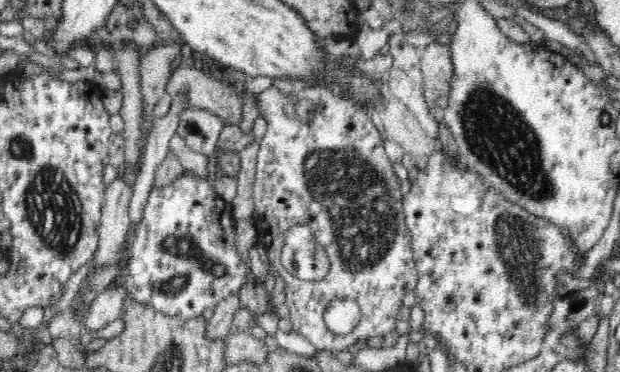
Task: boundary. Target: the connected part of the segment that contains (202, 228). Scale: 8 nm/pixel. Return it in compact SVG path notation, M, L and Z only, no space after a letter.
M185 172L182 174L175 182L167 185L166 187L156 187L151 191L149 196L149 200L147 201L146 207L144 208L143 220L136 226L133 227L132 230L129 230L130 234L128 234L128 238L126 238L123 248L121 249L121 255L127 256L126 264L122 263L122 260L118 260L118 262L110 265L104 264L104 268L98 268L96 272L92 272L89 274L80 285L80 290L77 293L82 295L82 301L86 301L86 305L89 306L91 302L96 298L96 295L103 291L108 285L115 283L122 283L122 287L126 289L124 292L125 297L130 297L130 299L134 299L136 303L146 304L151 307L158 314L170 316L172 318L177 317L178 319L192 319L195 317L201 317L204 310L215 309L218 307L218 302L220 300L224 300L226 296L231 296L232 294L239 294L240 288L242 288L242 284L244 284L244 278L246 278L246 274L251 272L250 263L242 262L242 258L239 256L236 250L236 234L234 232L235 229L235 221L232 215L231 206L221 200L217 196L215 192L213 192L213 188L211 188L211 184L209 184L208 180L204 177L198 177L197 175L192 174L191 172Z

